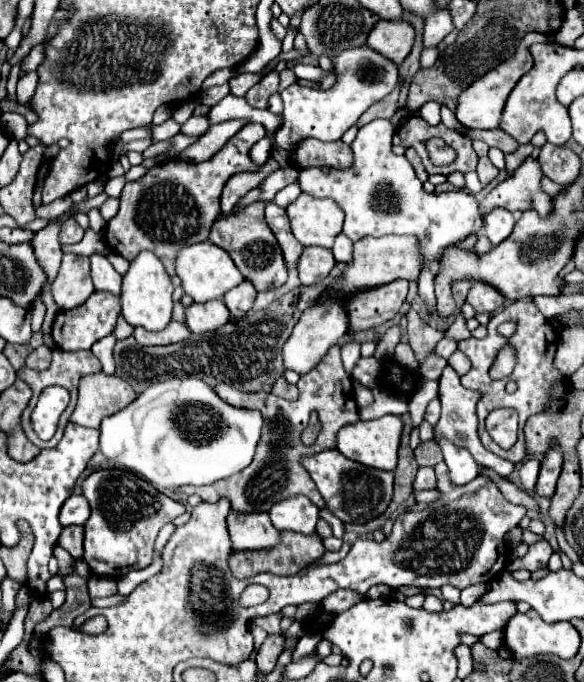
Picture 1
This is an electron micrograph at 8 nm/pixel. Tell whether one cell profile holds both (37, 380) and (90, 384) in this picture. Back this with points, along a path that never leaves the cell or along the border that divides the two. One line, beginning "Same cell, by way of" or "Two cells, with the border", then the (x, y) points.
Two cells, with the border (69, 422), (69, 417), (75, 410), (78, 401), (78, 384), (80, 380), (85, 375), (92, 375), (102, 370)

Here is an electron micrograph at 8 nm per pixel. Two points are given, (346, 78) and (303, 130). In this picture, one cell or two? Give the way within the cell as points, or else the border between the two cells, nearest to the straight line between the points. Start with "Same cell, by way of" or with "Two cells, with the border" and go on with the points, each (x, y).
Same cell, by way of (307, 113)

